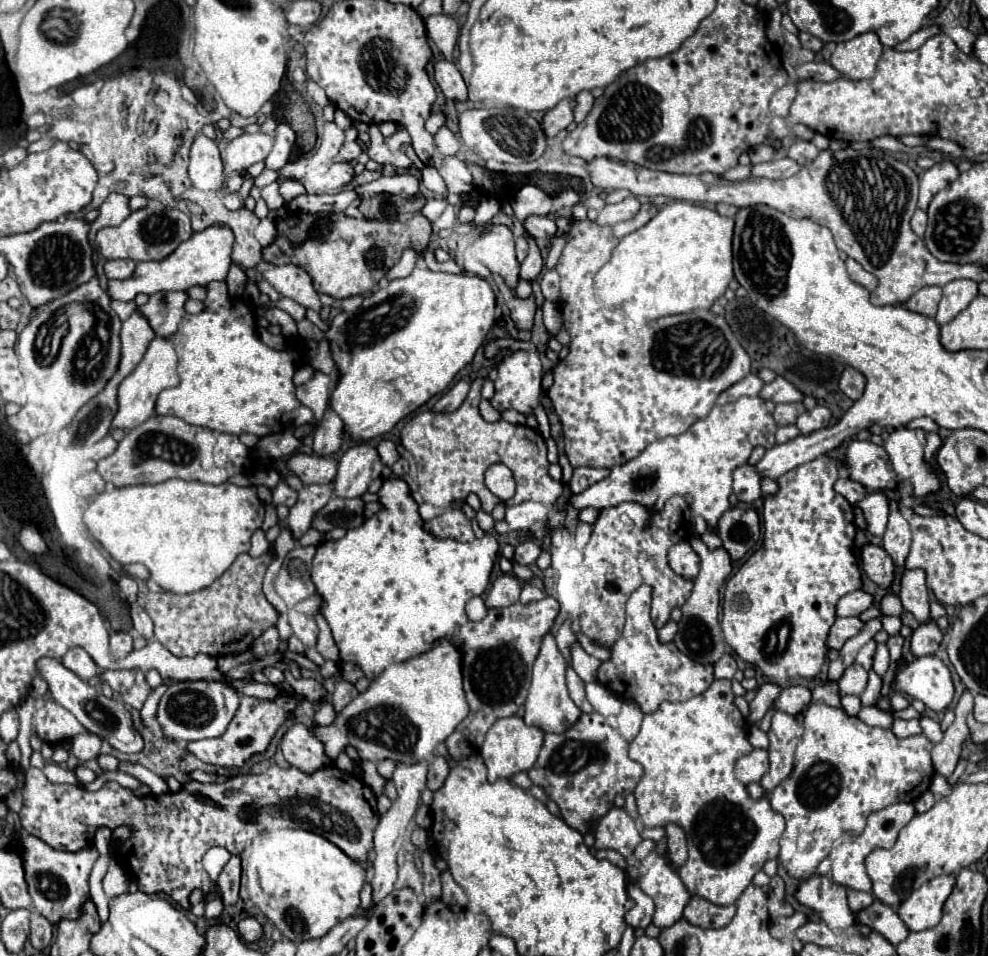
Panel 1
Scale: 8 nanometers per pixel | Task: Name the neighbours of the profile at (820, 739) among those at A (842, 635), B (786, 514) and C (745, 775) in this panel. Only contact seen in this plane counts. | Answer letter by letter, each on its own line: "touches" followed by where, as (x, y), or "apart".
A: apart
B: touches (794, 685)
C: apart

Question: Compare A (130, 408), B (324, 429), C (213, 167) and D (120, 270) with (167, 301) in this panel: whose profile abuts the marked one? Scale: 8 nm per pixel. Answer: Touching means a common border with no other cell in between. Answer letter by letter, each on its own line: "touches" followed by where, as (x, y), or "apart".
A: touches (165, 338)
B: apart
C: apart
D: apart

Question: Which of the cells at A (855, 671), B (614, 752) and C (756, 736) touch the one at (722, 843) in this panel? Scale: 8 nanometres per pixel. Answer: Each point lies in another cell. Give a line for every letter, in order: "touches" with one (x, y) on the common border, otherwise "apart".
A: apart
B: touches (642, 768)
C: touches (748, 738)

